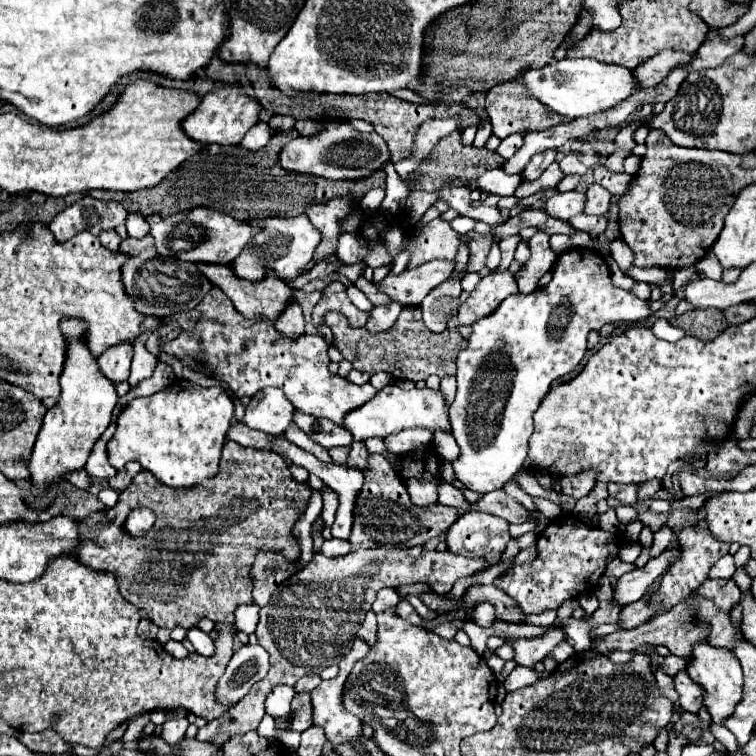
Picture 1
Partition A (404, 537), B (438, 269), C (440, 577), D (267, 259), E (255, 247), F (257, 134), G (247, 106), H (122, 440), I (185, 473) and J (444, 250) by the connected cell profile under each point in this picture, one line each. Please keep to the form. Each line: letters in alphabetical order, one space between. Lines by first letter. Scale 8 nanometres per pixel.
A
B
C
D E
F
G
H I
J

